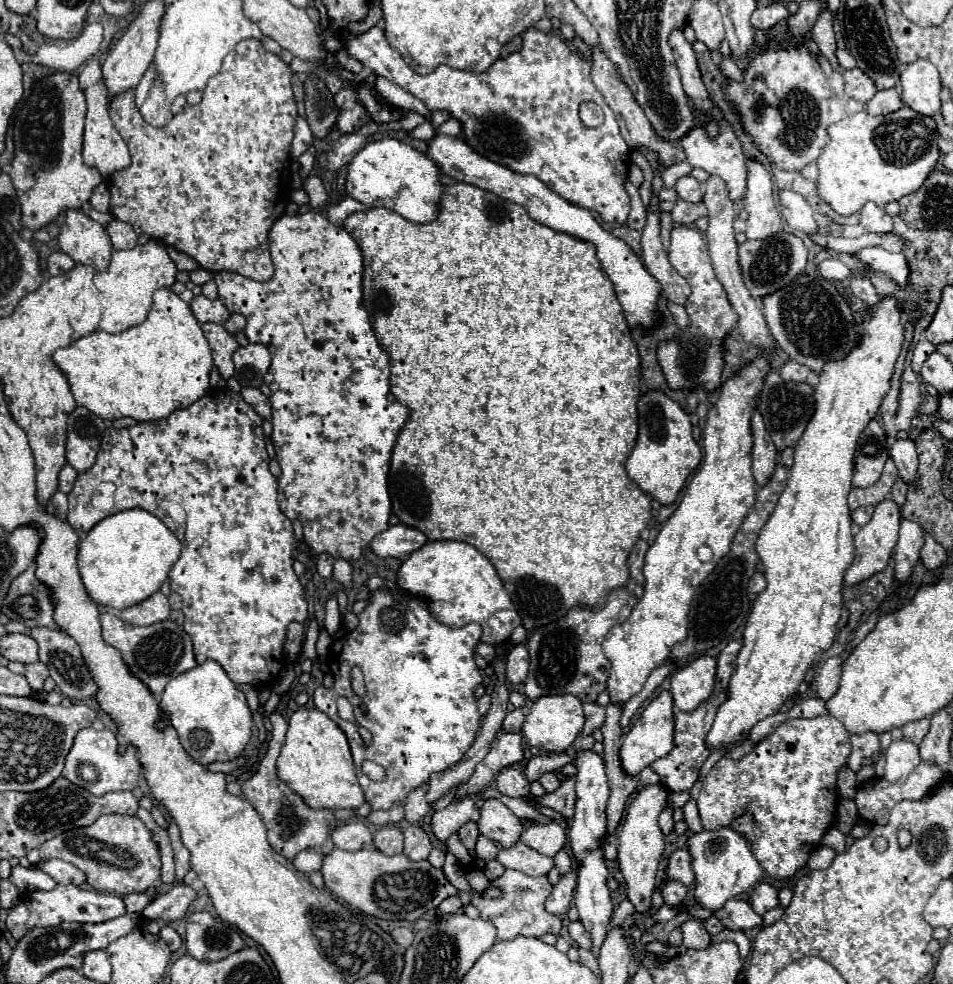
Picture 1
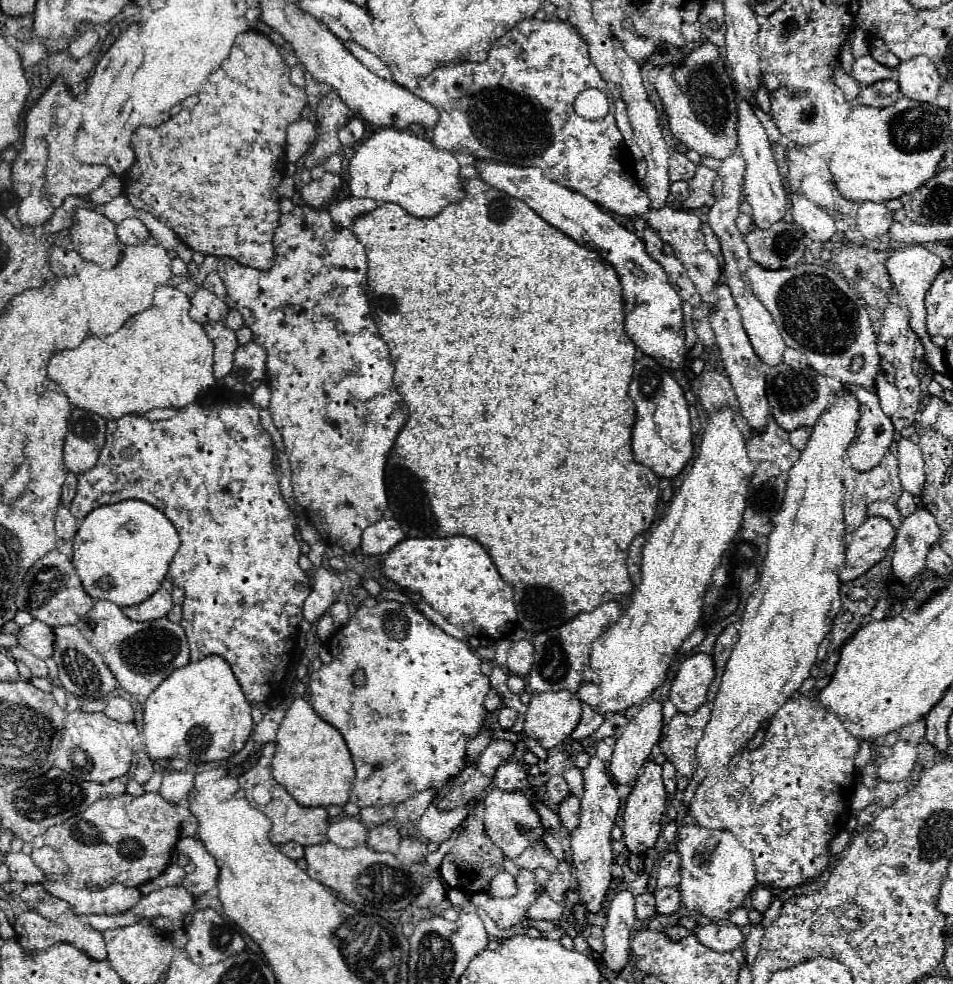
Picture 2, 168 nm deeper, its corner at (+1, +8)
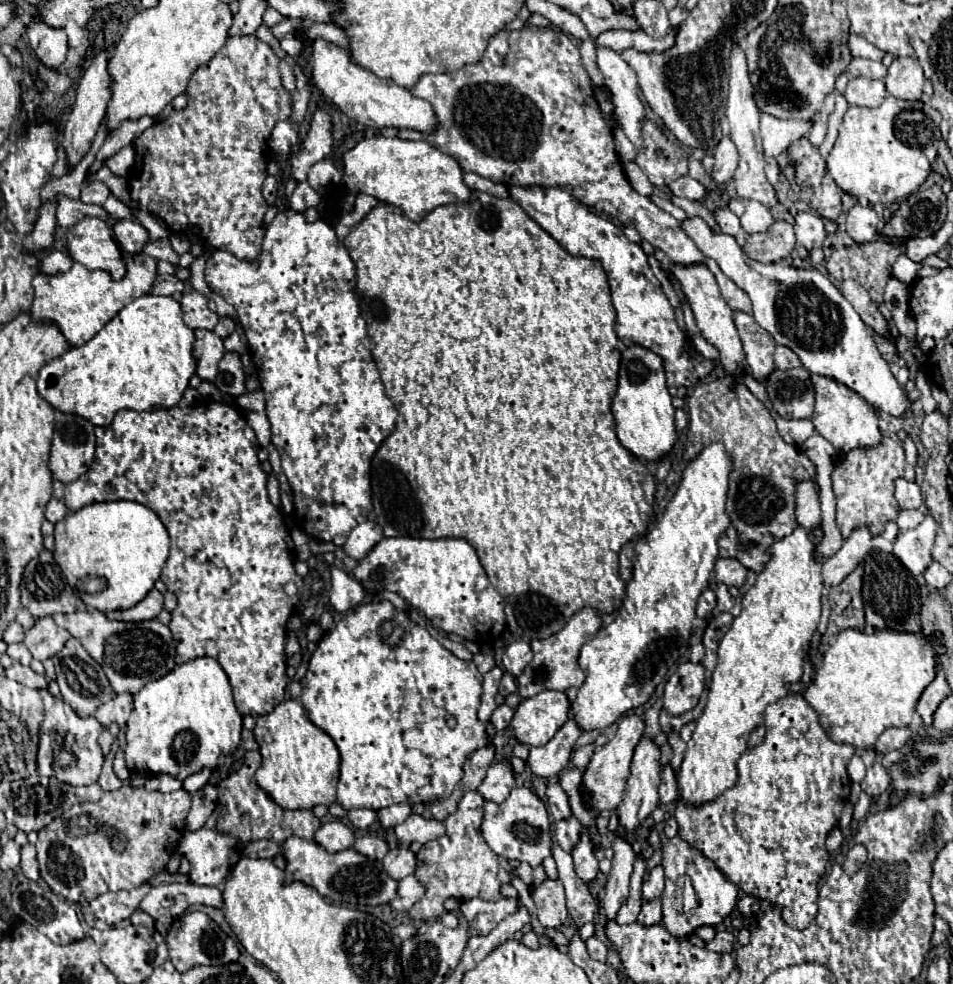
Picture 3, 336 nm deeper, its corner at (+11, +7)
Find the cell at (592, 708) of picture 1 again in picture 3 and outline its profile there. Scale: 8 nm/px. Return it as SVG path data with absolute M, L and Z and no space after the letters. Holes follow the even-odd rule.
M569 719L555 733L555 737L547 745L543 745L543 747L531 747L529 749L529 757L527 757L529 769L537 777L543 777L543 779L559 775L569 765L573 745L575 745L575 741L577 741L577 737L581 733L583 731L575 725L575 721Z

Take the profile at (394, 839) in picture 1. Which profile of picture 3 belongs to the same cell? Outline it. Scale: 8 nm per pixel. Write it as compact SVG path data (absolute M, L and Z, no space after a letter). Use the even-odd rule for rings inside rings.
M375 835L359 837L353 847L355 847L357 853L361 853L361 855L365 855L369 859L377 859L377 861L381 861L381 857L385 857L385 853L389 851L387 843L383 839L379 839L379 837L375 837Z

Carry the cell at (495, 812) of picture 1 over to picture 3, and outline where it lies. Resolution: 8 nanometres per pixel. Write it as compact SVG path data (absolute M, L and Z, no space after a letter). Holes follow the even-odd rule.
M515 787L511 795L501 803L485 803L485 817L483 817L483 837L487 845L505 859L517 859L527 861L531 867L537 867L543 863L545 857L551 857L551 827L547 817L545 803L527 787Z

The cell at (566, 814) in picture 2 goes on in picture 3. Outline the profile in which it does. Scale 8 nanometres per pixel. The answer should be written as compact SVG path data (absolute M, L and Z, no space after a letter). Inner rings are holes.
M571 817L569 821L555 823L555 839L563 851L571 853L573 847L579 843L579 837L581 837L581 823L575 817Z

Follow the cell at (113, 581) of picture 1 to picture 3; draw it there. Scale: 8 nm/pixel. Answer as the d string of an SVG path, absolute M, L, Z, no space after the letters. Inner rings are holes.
M135 501L91 503L55 523L55 561L85 605L103 613L137 605L155 585L169 557L169 533L161 519Z

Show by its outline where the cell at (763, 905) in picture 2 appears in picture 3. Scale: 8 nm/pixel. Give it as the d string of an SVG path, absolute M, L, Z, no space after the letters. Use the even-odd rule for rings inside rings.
M745 895L745 897L741 897L739 899L739 903L737 903L737 909L739 909L739 913L743 915L743 917L752 917L755 915L753 912L753 903L755 903L755 897L751 897L751 895Z

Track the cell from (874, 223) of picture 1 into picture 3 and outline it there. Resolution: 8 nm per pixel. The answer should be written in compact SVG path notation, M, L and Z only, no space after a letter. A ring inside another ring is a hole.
M855 205L847 213L847 233L855 243L869 243L877 237L877 221L873 207Z

